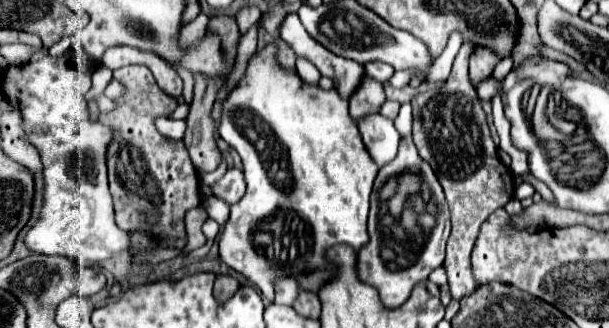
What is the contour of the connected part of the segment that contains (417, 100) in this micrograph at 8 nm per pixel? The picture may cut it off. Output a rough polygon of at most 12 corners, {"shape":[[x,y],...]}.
{"shape":[[467,77],[411,99],[413,141],[443,185],[455,301],[477,289],[479,227],[515,193]]}

